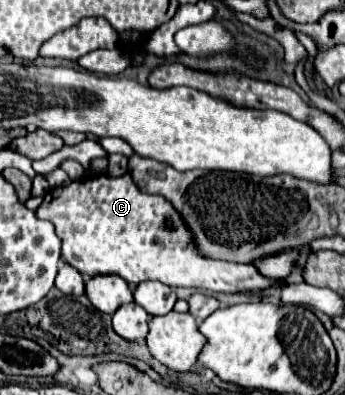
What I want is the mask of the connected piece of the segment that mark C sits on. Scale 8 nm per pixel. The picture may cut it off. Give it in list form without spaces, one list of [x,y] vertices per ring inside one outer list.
[[[98,173],[82,181],[76,179],[66,187],[54,187],[44,195],[36,215],[54,223],[62,239],[64,261],[74,265],[84,277],[114,273],[134,285],[152,279],[170,287],[194,287],[222,293],[260,291],[286,285],[284,279],[262,275],[254,263],[216,261],[200,255],[188,223],[174,205],[162,195],[140,193],[130,173],[120,177]]]

